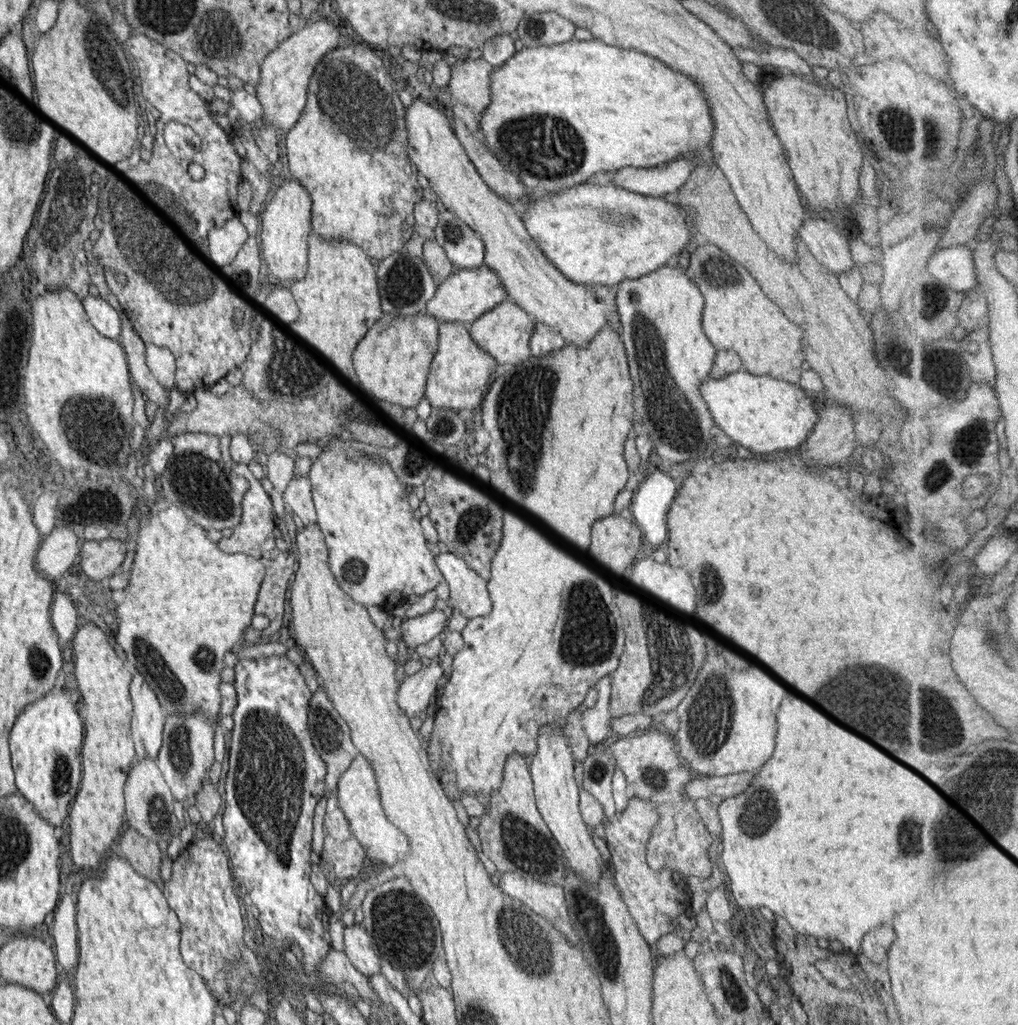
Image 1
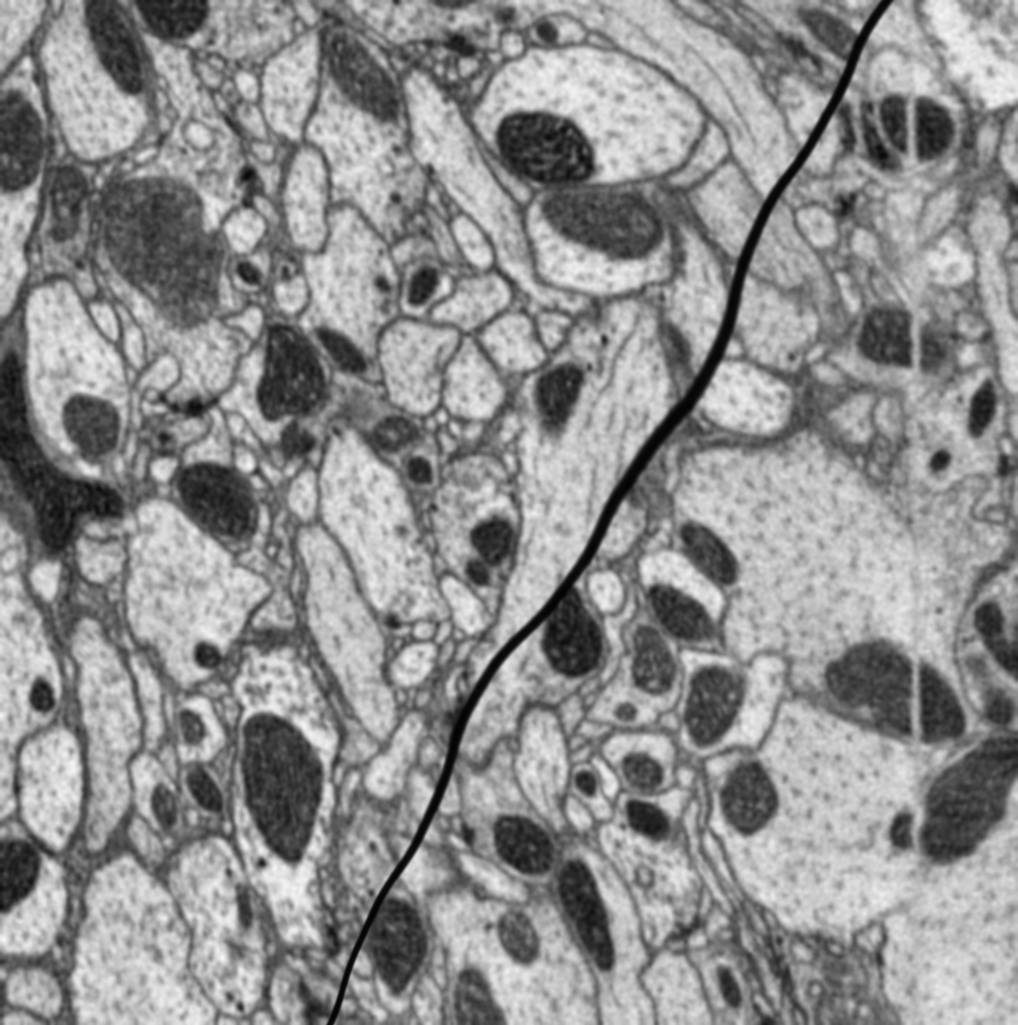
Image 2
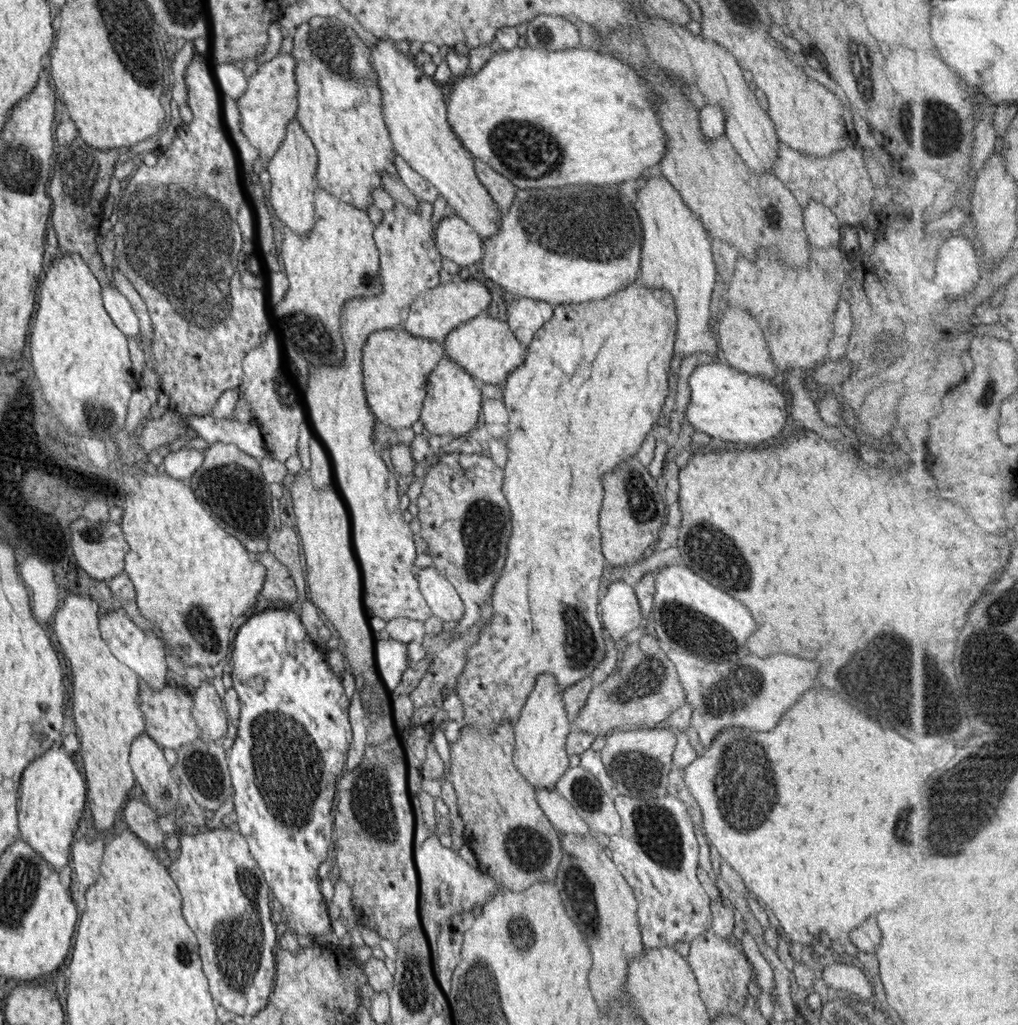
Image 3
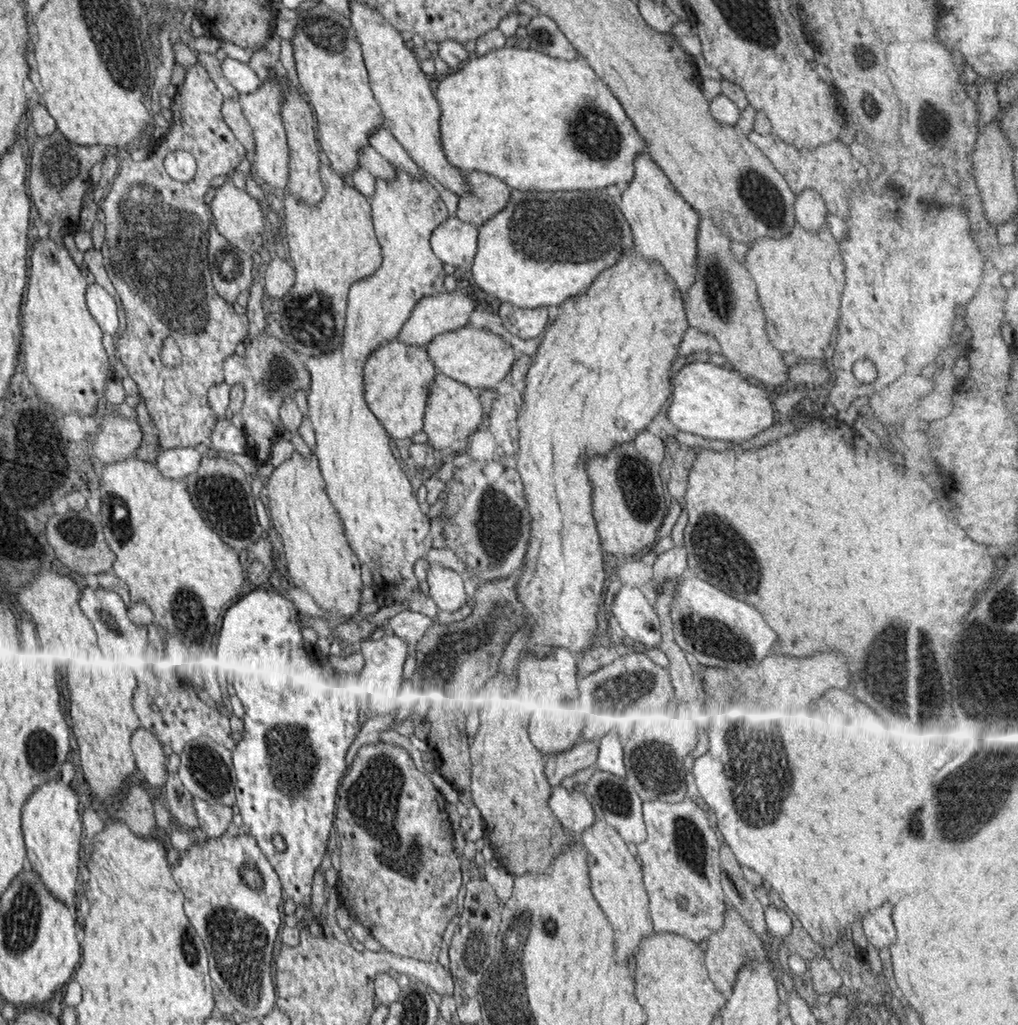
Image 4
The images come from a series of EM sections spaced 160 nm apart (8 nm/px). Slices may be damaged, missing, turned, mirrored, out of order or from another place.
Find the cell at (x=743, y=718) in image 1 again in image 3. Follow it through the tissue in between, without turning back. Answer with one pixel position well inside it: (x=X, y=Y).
(x=752, y=695)

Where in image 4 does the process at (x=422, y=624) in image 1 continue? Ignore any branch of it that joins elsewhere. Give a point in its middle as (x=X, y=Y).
(x=380, y=681)

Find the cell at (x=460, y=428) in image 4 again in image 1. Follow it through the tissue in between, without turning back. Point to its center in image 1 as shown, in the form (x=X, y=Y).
(x=459, y=374)

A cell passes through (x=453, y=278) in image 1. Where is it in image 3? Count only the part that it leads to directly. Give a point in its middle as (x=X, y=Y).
(x=433, y=316)

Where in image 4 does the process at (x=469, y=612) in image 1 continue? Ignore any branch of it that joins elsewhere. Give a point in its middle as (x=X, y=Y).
(x=445, y=586)

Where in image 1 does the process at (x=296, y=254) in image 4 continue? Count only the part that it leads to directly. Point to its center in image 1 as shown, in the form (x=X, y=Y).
(x=339, y=300)

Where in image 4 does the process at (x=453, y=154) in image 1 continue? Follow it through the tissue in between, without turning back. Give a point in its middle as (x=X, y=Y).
(x=412, y=113)

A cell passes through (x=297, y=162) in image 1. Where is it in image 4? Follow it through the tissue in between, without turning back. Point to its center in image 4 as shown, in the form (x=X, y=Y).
(x=329, y=61)

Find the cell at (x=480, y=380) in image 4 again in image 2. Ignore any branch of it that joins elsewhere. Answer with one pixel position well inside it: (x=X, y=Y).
(x=512, y=342)

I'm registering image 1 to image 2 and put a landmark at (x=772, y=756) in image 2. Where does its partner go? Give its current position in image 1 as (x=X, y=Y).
(x=784, y=750)

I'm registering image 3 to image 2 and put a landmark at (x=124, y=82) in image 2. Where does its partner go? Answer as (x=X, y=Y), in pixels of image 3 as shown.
(x=136, y=77)

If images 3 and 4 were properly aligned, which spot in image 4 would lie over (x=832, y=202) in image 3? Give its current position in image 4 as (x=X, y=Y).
(x=827, y=200)

